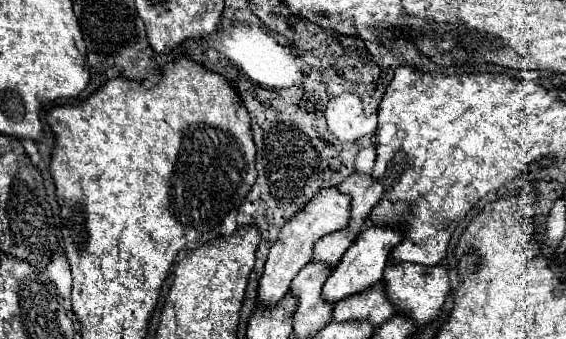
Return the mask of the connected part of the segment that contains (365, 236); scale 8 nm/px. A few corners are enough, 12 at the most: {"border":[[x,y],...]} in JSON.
{"border":[[365,228],[323,286],[339,302],[381,282],[403,234]]}

